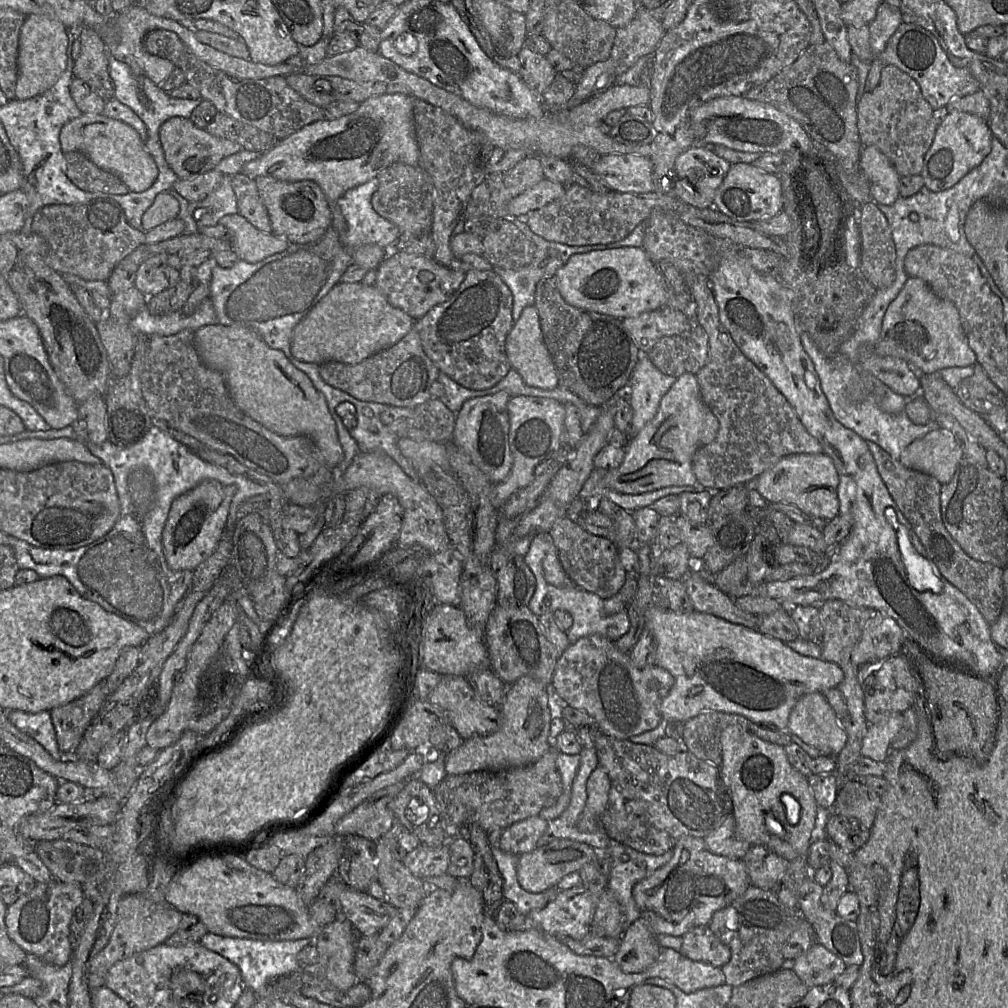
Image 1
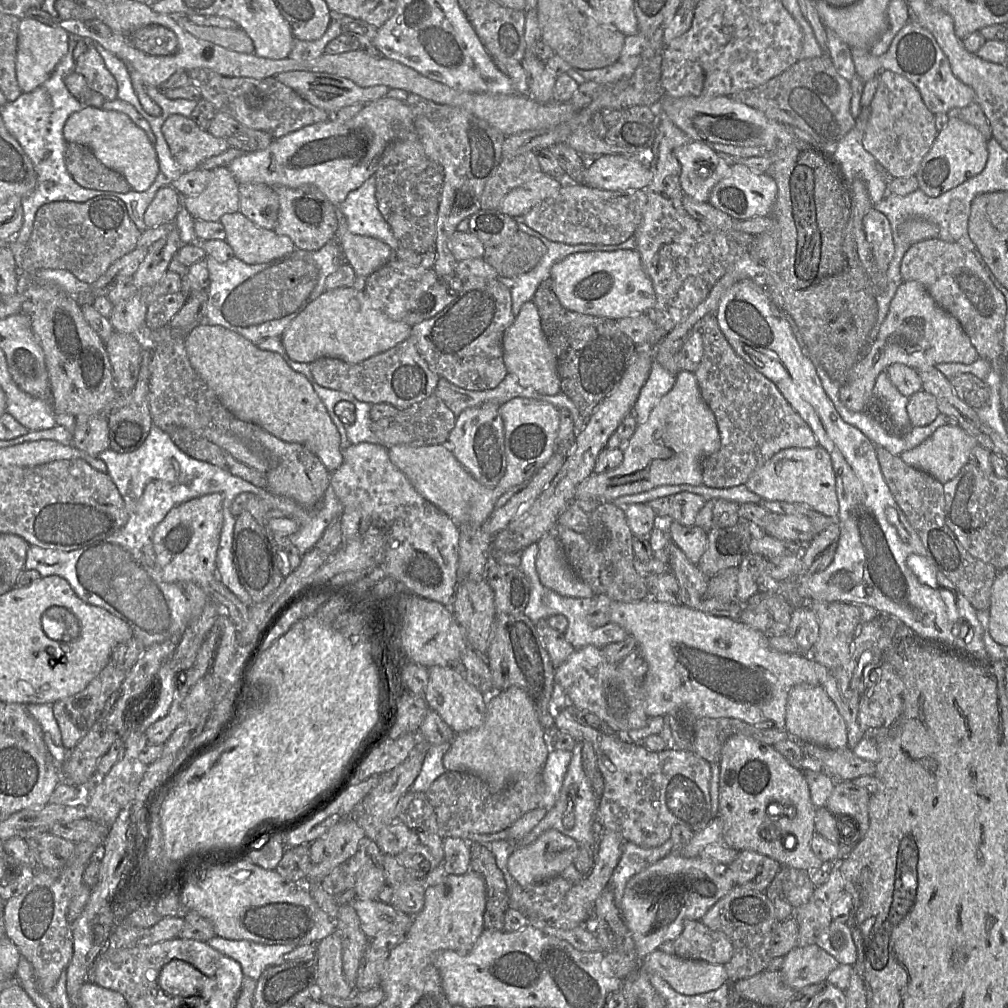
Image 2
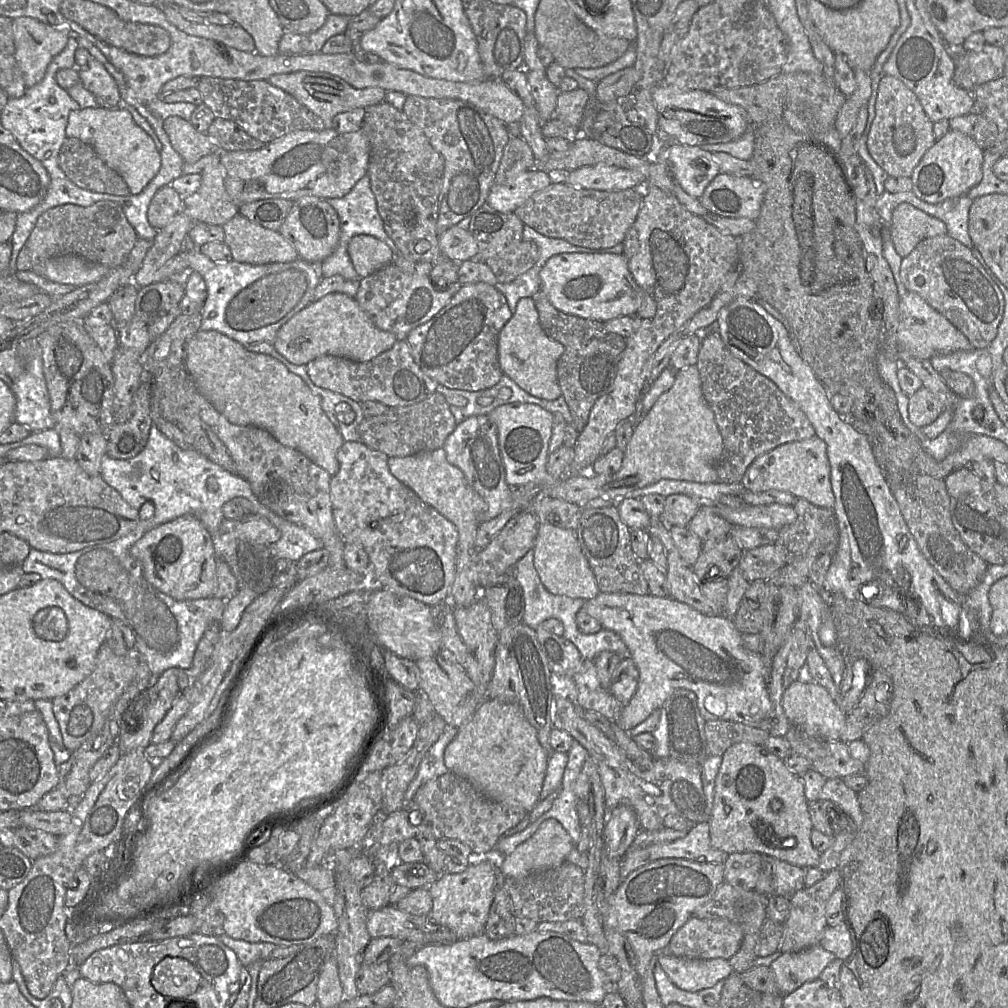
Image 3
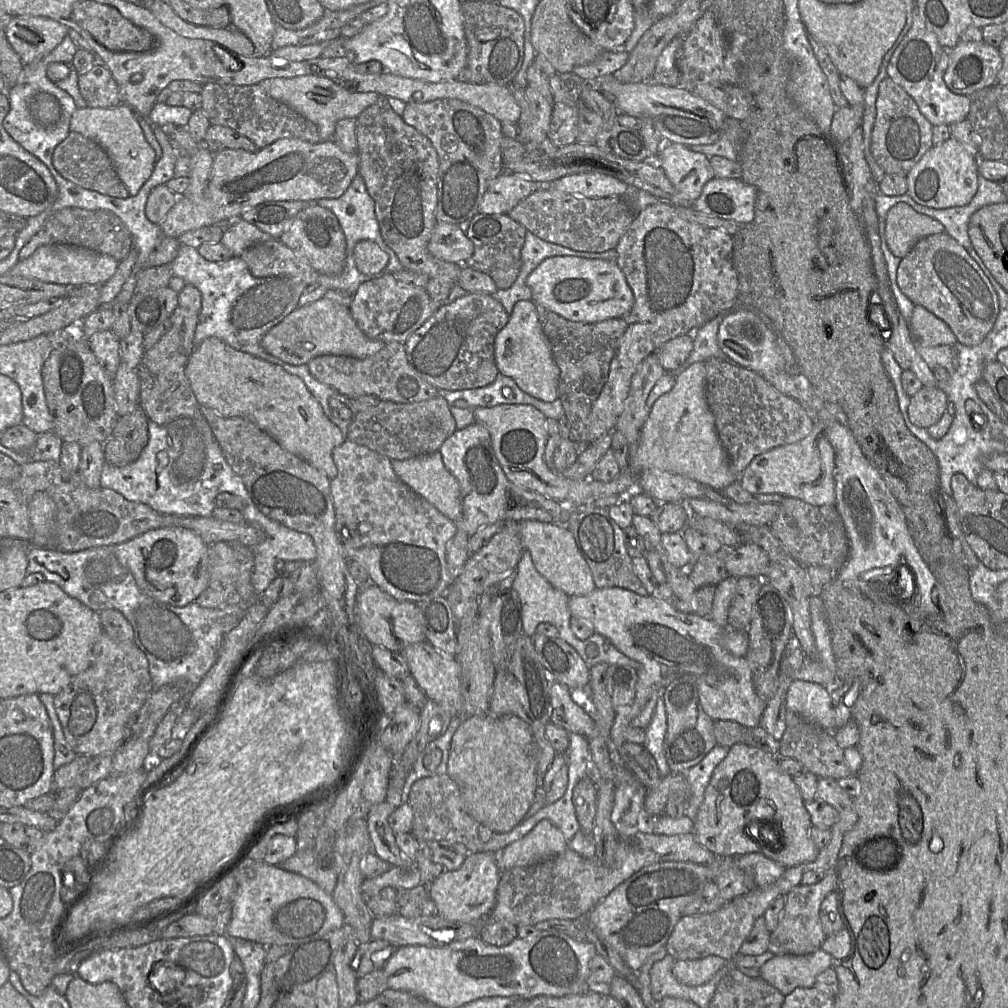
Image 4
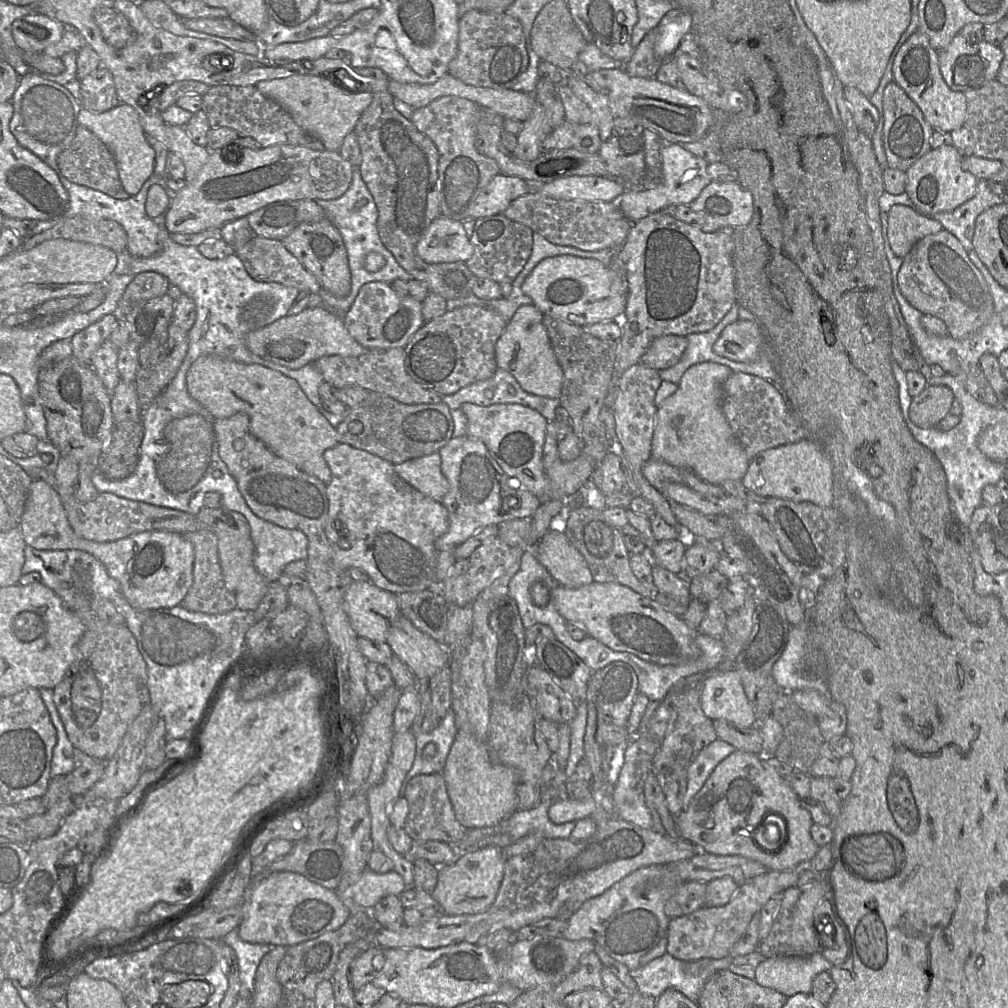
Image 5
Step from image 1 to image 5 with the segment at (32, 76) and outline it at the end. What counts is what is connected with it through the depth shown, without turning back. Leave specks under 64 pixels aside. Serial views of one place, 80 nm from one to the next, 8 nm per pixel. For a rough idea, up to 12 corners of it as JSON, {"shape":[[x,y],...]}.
{"shape":[[41,13],[15,20],[12,36],[23,52],[58,42],[63,23]]}

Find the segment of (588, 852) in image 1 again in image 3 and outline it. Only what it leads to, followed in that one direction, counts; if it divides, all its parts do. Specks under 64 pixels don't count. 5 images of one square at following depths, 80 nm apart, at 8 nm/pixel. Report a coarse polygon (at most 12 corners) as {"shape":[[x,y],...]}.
{"shape":[[545,820],[505,856],[499,872],[526,877],[556,868],[575,846]]}

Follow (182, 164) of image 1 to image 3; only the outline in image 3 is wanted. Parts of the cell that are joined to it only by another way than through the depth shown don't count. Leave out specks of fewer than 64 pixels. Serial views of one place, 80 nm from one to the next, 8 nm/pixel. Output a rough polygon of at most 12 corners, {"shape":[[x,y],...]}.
{"shape":[[168,117],[163,130],[185,163],[219,152],[207,133]]}

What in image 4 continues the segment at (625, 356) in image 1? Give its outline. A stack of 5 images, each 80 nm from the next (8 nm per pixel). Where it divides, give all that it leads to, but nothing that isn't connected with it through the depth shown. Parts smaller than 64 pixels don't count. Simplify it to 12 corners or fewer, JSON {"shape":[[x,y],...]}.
{"shape":[[538,302],[560,370],[558,398],[571,440],[588,418],[619,339]]}

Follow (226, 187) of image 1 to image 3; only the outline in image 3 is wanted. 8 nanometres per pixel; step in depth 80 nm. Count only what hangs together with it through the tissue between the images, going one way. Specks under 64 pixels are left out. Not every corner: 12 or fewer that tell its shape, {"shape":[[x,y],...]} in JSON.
{"shape":[[214,159],[182,198],[195,222],[223,225],[239,213]]}

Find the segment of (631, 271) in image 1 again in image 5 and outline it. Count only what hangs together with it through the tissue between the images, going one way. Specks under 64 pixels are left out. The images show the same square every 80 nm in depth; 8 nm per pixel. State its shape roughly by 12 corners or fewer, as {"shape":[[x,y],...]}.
{"shape":[[543,259],[521,288],[543,315],[621,321],[622,268]]}

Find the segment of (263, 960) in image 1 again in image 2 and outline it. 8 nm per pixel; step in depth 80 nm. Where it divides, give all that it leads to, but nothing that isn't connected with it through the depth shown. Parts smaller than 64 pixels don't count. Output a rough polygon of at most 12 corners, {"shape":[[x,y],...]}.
{"shape":[[214,936],[207,943],[236,960],[245,976],[284,962],[293,944]]}

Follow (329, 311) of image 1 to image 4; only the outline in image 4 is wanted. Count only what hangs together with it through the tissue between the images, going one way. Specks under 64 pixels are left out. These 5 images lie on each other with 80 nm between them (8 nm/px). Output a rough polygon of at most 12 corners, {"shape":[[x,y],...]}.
{"shape":[[322,298],[297,307],[262,338],[295,366],[323,355],[364,359],[368,338],[349,307]]}

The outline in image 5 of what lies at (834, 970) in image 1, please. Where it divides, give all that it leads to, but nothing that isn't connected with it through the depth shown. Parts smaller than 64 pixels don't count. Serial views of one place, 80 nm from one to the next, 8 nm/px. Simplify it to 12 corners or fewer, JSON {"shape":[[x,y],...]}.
{"shape":[[821,952],[770,957],[756,982],[786,997],[811,993],[832,964]]}

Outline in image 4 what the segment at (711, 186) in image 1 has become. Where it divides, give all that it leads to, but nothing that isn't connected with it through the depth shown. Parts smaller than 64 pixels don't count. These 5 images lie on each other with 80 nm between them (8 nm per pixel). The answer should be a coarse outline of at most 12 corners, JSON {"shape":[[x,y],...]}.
{"shape":[[668,143],[658,164],[676,190],[676,207],[693,203],[714,177],[710,157]]}

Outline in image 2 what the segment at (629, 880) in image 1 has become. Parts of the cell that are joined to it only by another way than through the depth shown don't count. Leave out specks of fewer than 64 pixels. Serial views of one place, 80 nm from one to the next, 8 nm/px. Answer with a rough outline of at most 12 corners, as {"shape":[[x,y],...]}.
{"shape":[[670,839],[653,848],[623,842],[607,886],[618,908],[627,882],[672,851]]}

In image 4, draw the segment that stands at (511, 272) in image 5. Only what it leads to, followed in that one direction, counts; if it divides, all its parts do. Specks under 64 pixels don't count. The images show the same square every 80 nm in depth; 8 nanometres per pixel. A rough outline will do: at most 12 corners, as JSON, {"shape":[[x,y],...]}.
{"shape":[[478,213],[463,266],[489,274],[521,259],[527,229],[508,214]]}

